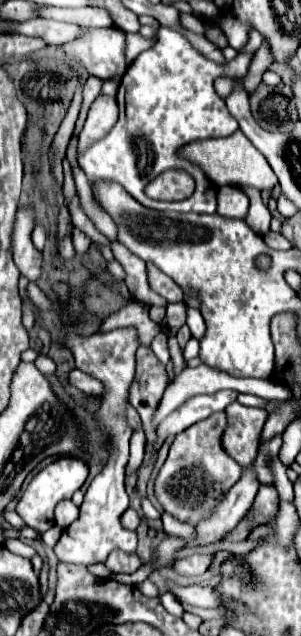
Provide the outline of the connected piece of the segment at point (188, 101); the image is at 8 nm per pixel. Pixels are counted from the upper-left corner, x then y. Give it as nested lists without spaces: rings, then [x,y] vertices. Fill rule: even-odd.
[[[162,26],[158,32],[158,42],[142,52],[122,76],[117,91],[119,118],[110,134],[96,144],[92,144],[84,154],[80,154],[80,166],[86,172],[90,184],[96,180],[112,180],[126,188],[126,192],[144,202],[154,210],[176,210],[176,212],[213,214],[217,209],[216,186],[208,182],[200,166],[192,166],[186,158],[180,158],[180,148],[188,142],[222,138],[238,130],[236,118],[228,112],[224,100],[214,90],[214,80],[218,76],[244,76],[254,54],[238,54],[228,66],[220,66],[196,50],[190,42],[172,28]],[[170,168],[182,168],[190,172],[196,180],[196,190],[190,198],[180,202],[158,202],[144,194],[144,186],[156,178],[160,172]]]

